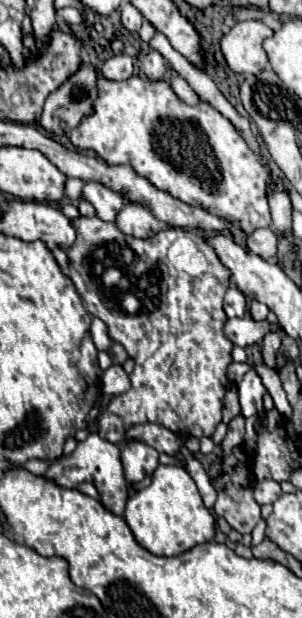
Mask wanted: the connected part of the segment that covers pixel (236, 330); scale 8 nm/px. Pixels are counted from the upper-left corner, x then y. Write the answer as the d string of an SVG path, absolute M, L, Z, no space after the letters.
M250 316L248 318L234 318L234 320L226 320L224 324L224 336L236 344L236 346L250 346L250 344L258 344L262 342L264 334L268 334L270 330L274 330L276 326L272 326L270 322L254 322Z

